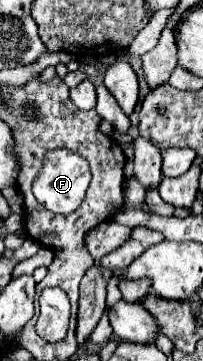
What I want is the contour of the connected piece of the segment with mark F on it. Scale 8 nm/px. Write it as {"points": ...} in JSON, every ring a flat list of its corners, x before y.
{"points":[[52,149,44,155,44,163,33,183,32,191,38,202,46,209,50,209,52,213,68,215,76,211,84,201,90,179,92,175,90,175,88,161,82,155,76,155,74,151,68,149]]}

